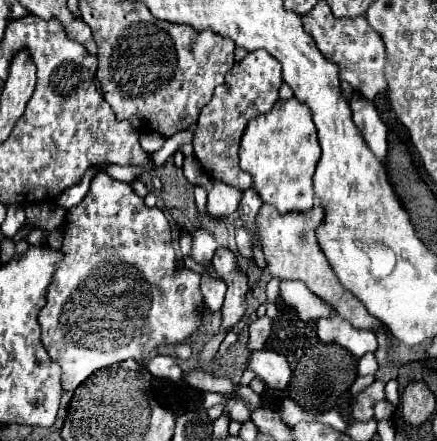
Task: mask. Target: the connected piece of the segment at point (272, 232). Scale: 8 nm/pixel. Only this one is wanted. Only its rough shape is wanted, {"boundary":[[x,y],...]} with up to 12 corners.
{"boundary":[[323,206],[279,214],[257,234],[271,276],[301,280],[355,328],[383,330],[341,286],[317,242]]}

